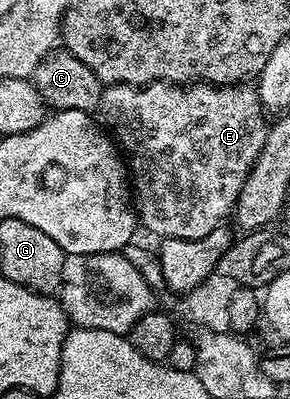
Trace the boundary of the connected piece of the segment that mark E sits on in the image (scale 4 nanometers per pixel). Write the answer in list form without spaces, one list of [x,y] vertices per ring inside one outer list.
[[[162,82],[140,86],[136,84],[111,84],[102,87],[99,116],[127,161],[127,172],[131,177],[131,203],[140,227],[142,224],[147,231],[154,232],[157,238],[193,240],[203,238],[204,235],[210,234],[211,230],[224,225],[230,219],[233,206],[237,203],[239,194],[243,190],[243,182],[247,182],[247,174],[251,174],[251,170],[255,166],[255,158],[259,158],[259,152],[263,150],[267,120],[264,120],[261,115],[263,115],[263,109],[261,100],[257,97],[257,89],[245,82],[228,86],[218,86],[208,82],[194,82],[186,85]]]

